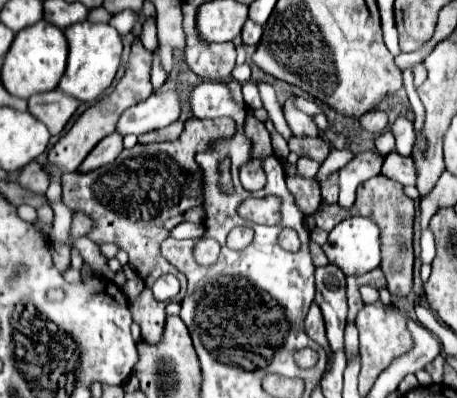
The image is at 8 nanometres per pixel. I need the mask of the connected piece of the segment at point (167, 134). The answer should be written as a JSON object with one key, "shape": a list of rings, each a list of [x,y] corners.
{"shape":[[[175,121],[173,125],[165,127],[165,129],[157,129],[157,131],[151,131],[151,133],[145,133],[139,137],[139,143],[155,143],[155,141],[173,141],[181,135],[183,131],[183,125],[181,121]]]}

